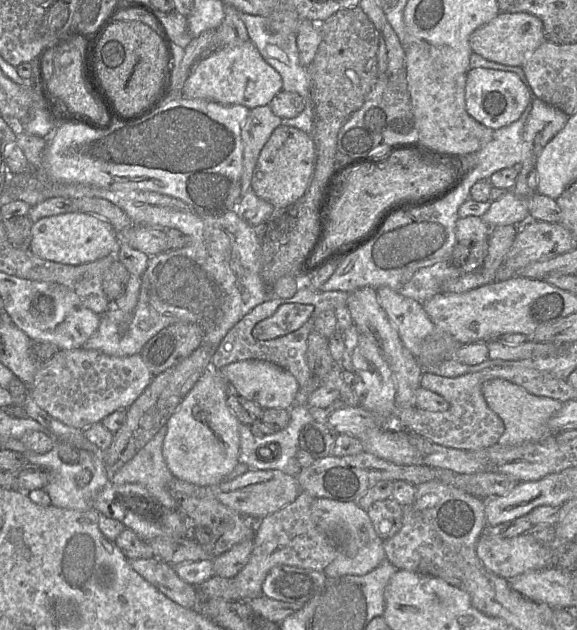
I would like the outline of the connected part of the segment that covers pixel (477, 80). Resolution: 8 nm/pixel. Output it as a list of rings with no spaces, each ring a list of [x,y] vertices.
[[[474,68],[466,73],[466,111],[477,122],[492,130],[517,121],[531,99],[530,91],[515,73],[486,68]]]

